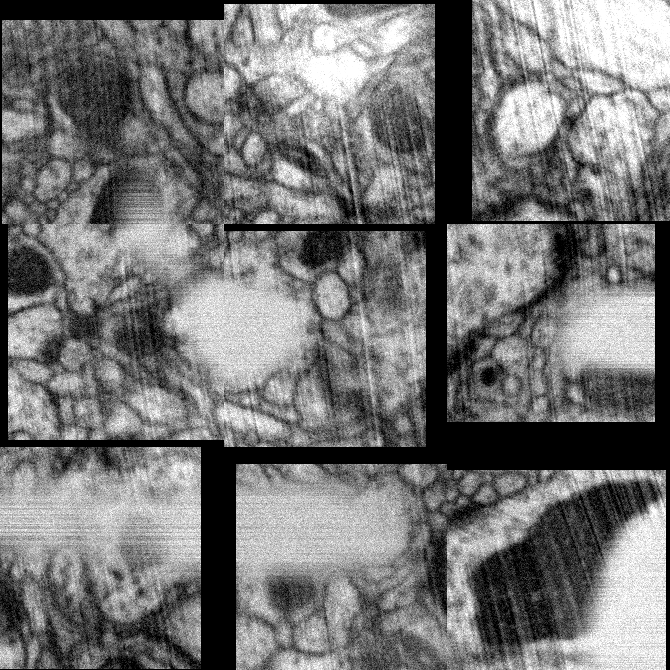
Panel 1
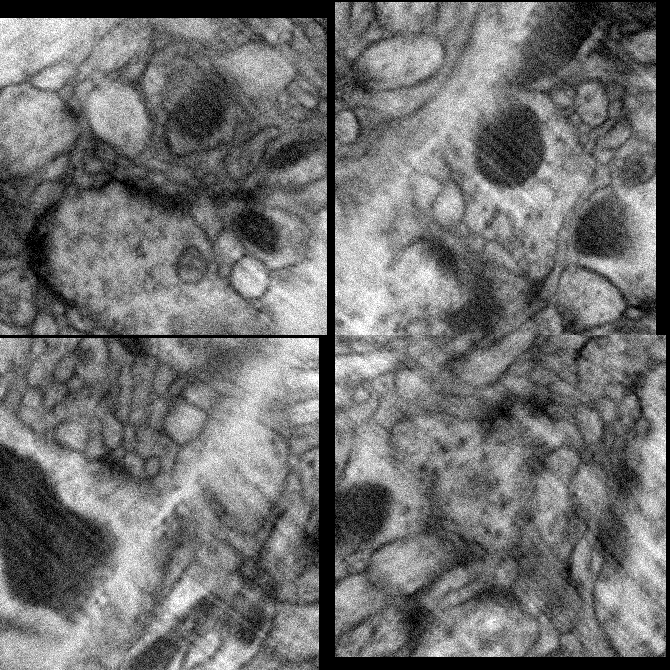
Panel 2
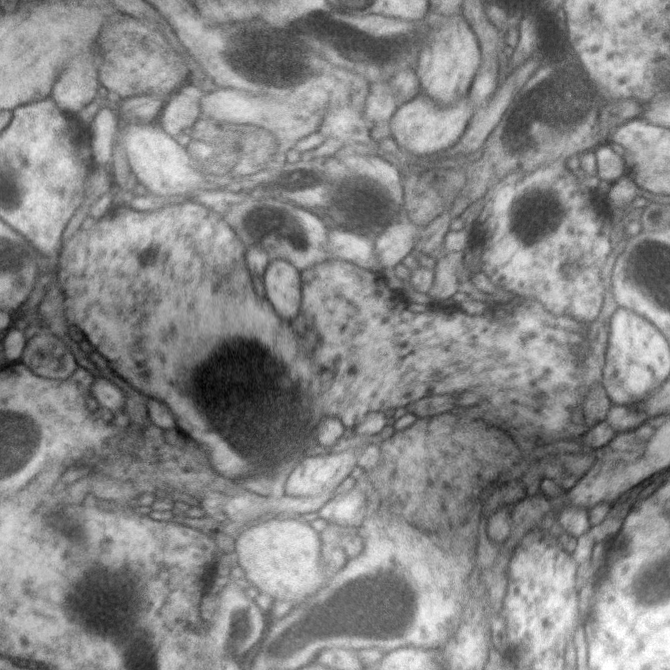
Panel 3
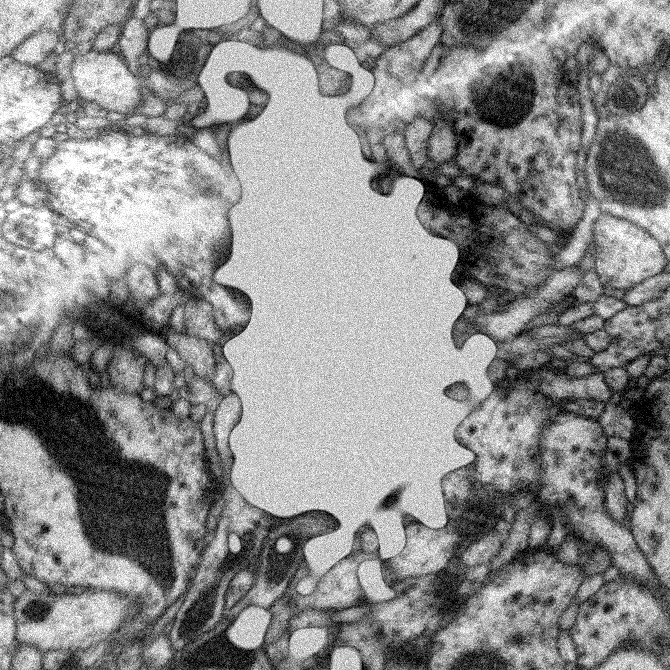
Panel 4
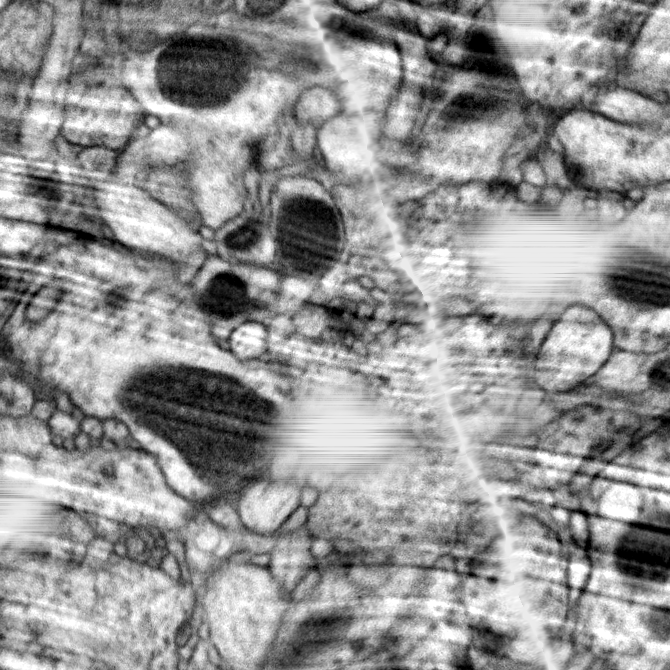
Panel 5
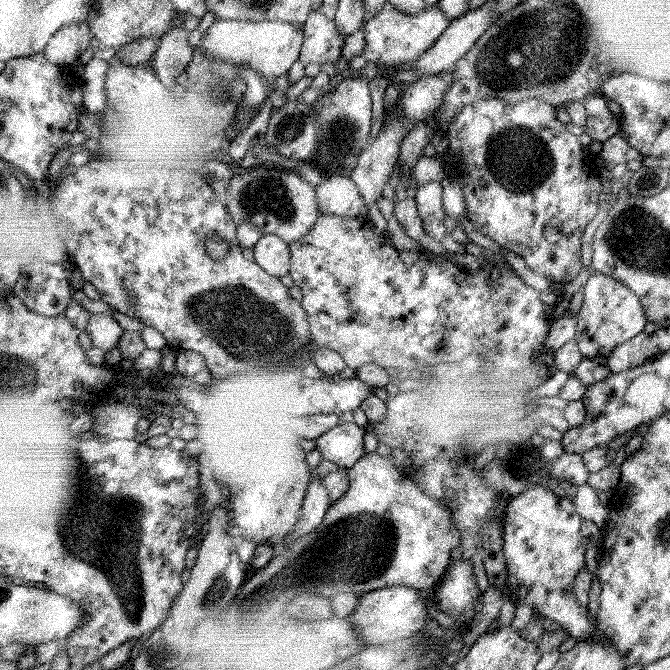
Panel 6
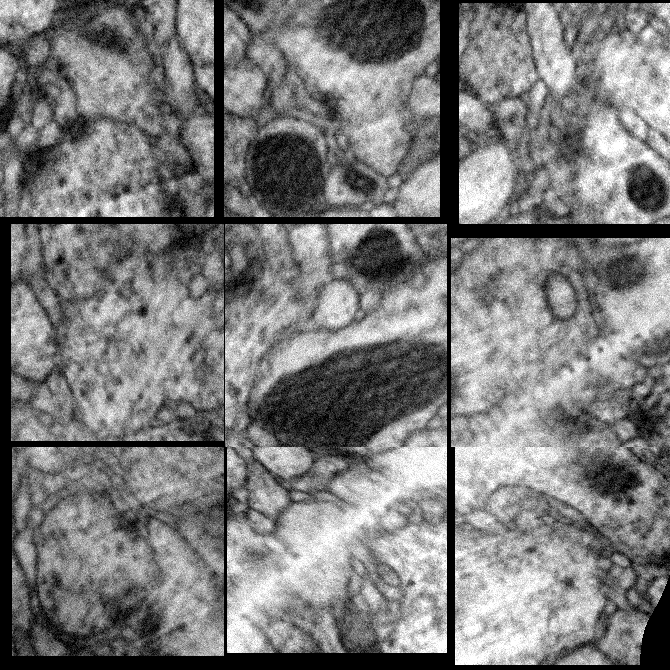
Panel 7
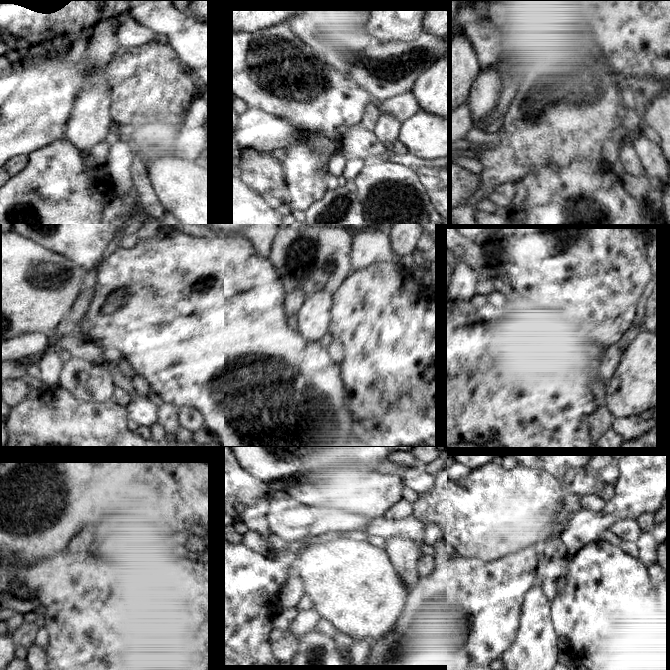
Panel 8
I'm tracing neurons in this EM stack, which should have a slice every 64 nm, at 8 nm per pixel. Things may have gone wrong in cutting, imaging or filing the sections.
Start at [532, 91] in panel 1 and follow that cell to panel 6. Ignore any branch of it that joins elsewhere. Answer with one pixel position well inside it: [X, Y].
[137, 96]

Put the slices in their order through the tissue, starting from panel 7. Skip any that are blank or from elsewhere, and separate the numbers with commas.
7, 5, 8, 3, 6, 4, 2, 1

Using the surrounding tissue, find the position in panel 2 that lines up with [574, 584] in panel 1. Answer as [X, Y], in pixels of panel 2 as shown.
[22, 546]

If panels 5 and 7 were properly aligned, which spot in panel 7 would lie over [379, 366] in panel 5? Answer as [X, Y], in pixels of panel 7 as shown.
[198, 321]

